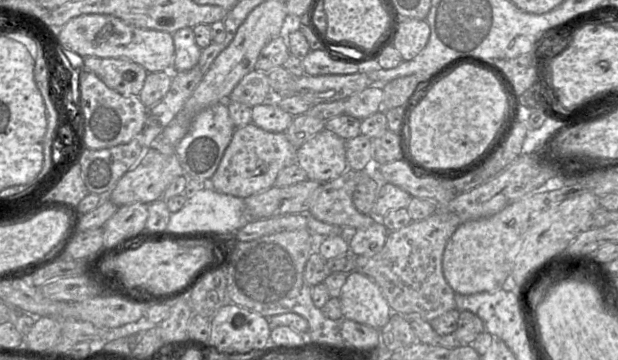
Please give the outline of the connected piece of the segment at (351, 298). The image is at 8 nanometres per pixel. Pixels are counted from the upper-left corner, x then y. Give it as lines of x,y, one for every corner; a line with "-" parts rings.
357,271
347,275
339,300
344,319
377,330
388,323
393,313
379,286

